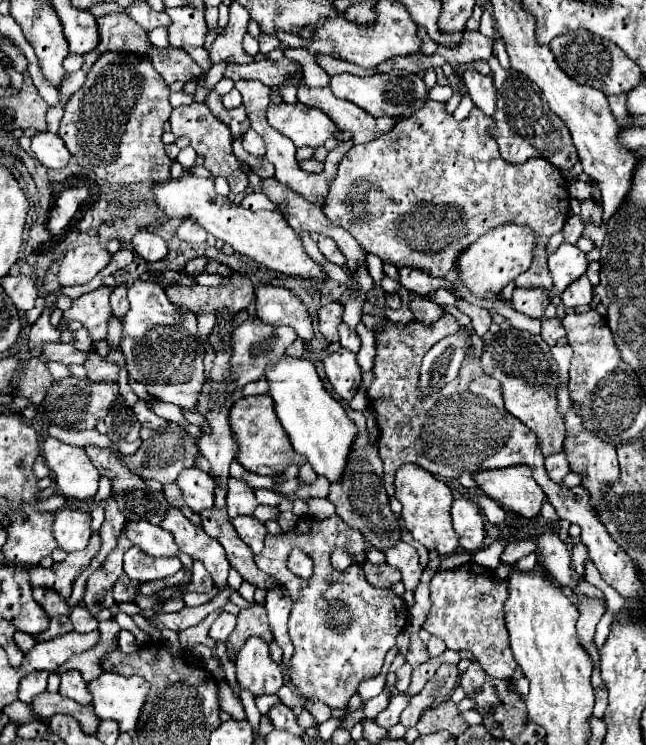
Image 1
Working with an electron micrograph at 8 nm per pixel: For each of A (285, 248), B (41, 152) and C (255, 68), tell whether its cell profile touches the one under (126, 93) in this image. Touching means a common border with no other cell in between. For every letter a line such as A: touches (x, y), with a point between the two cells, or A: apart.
A: touches (161, 181)
B: touches (63, 142)
C: apart

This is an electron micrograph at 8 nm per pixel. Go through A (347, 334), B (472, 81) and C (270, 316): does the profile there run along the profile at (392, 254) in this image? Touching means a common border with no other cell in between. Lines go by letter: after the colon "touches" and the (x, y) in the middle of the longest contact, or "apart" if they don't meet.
A: apart
B: touches (483, 111)
C: apart

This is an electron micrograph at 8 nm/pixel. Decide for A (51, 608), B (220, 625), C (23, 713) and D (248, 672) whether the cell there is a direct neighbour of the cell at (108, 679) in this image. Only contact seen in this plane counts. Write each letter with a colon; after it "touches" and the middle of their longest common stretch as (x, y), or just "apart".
A: apart
B: apart
C: apart
D: apart

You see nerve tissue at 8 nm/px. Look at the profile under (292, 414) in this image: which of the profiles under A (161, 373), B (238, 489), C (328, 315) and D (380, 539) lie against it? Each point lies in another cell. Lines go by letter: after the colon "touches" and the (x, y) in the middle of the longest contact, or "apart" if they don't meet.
A: apart
B: apart
C: apart
D: touches (351, 444)

